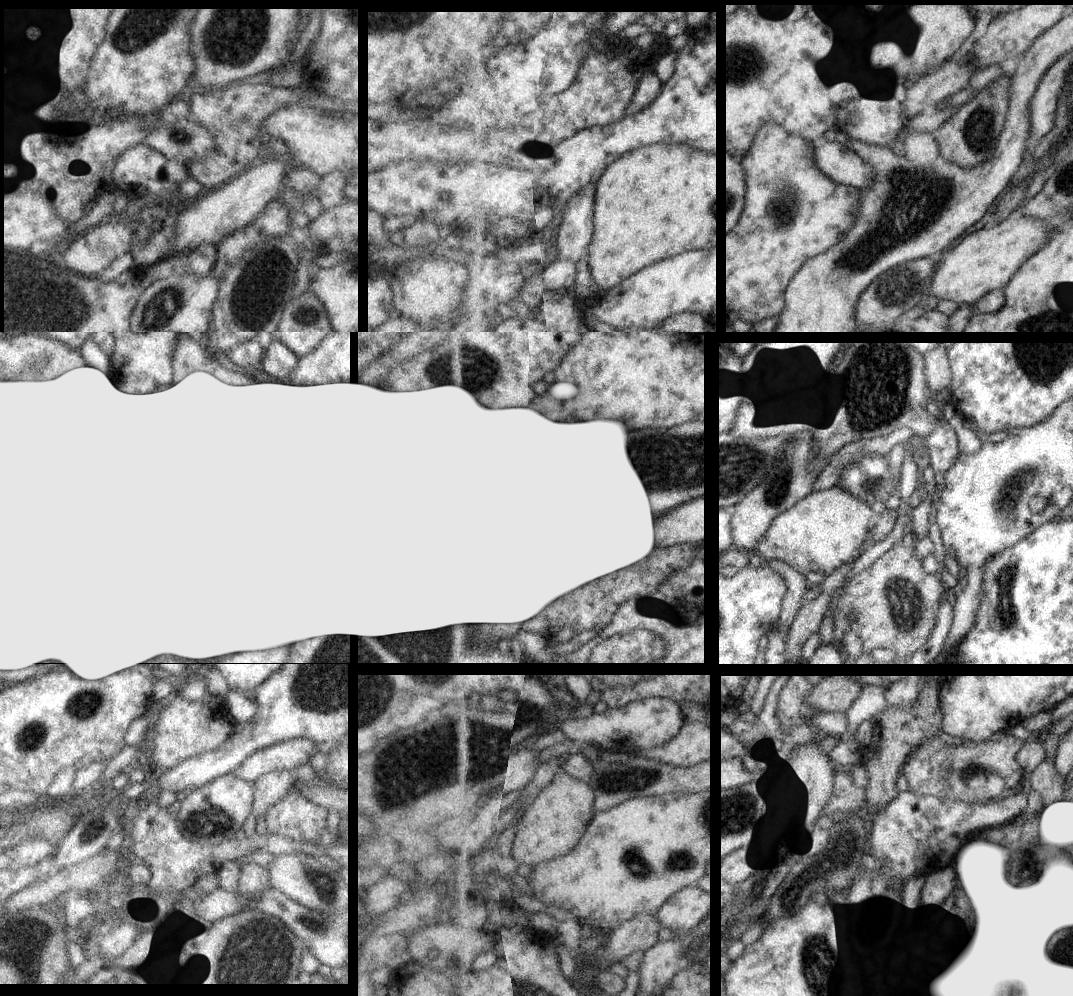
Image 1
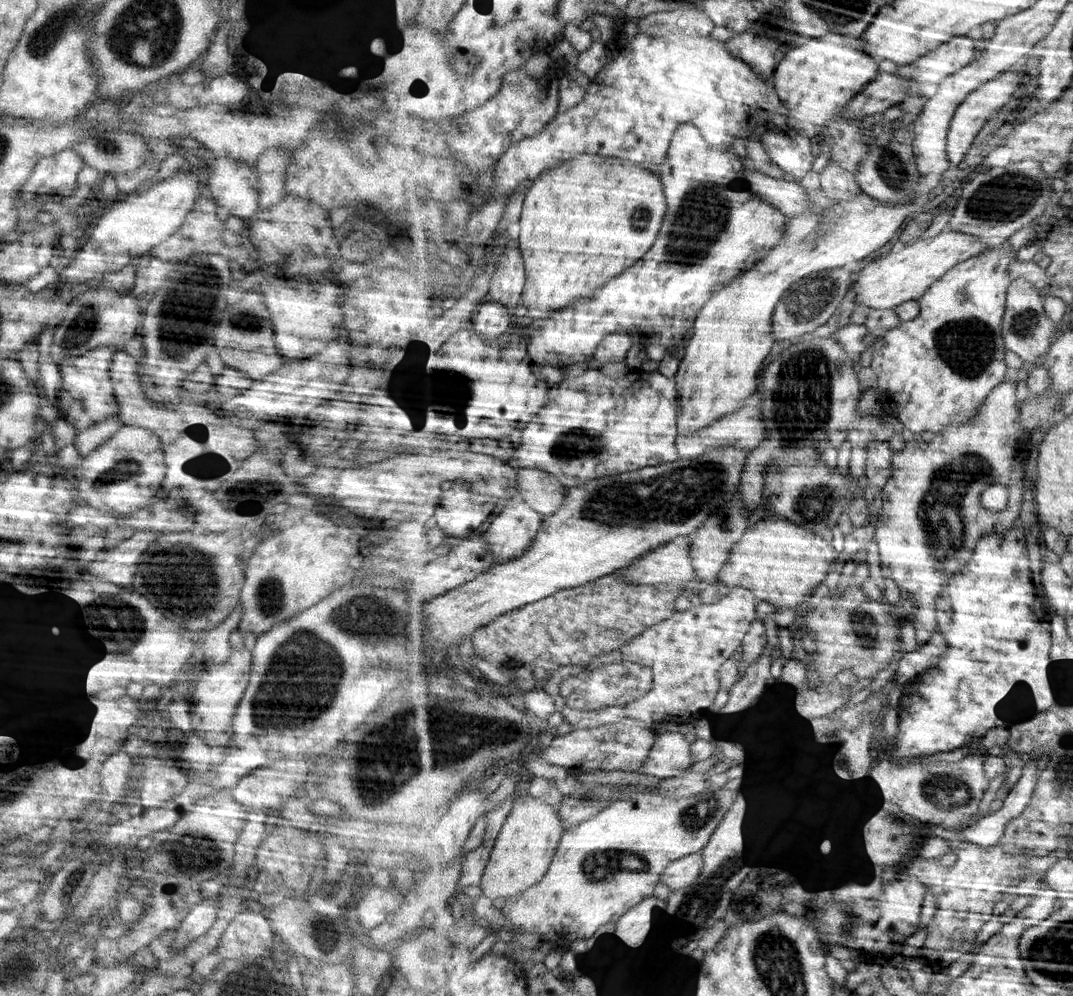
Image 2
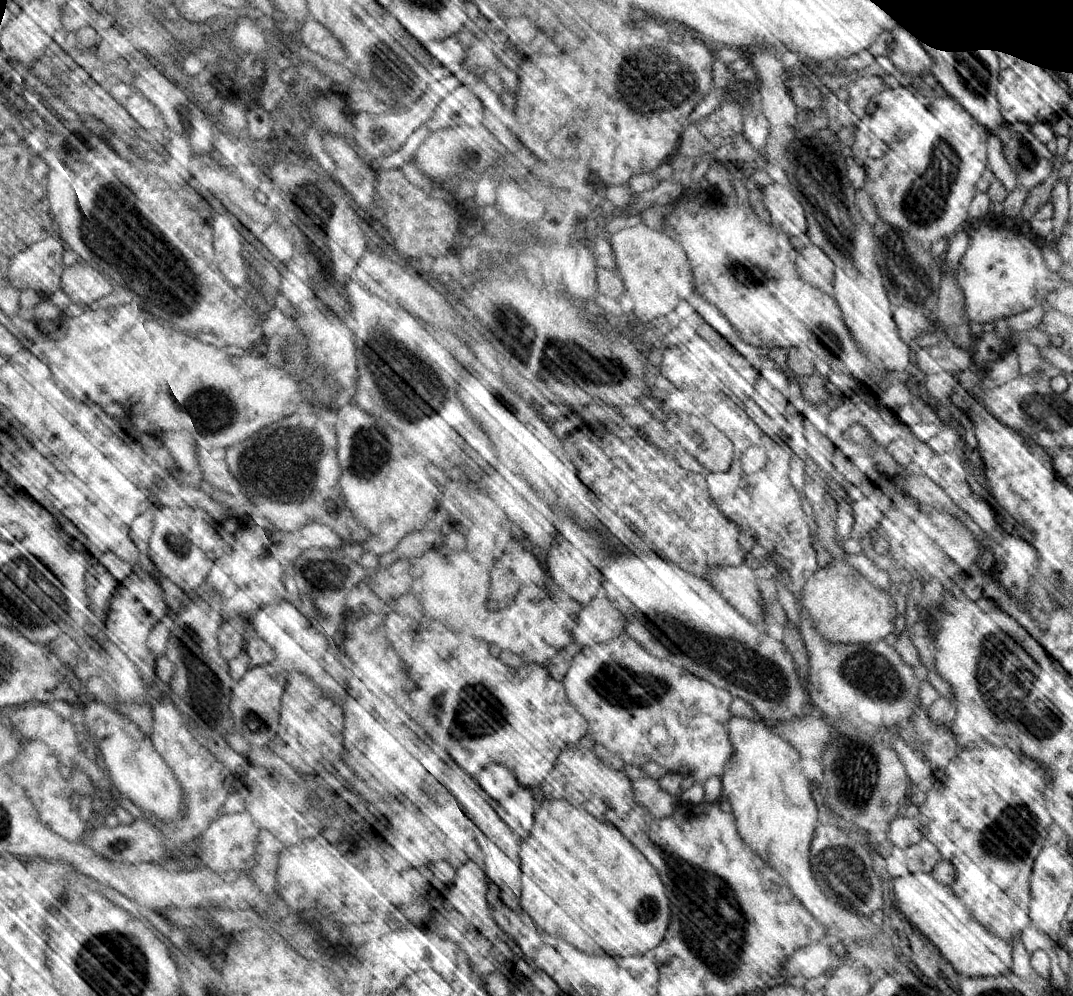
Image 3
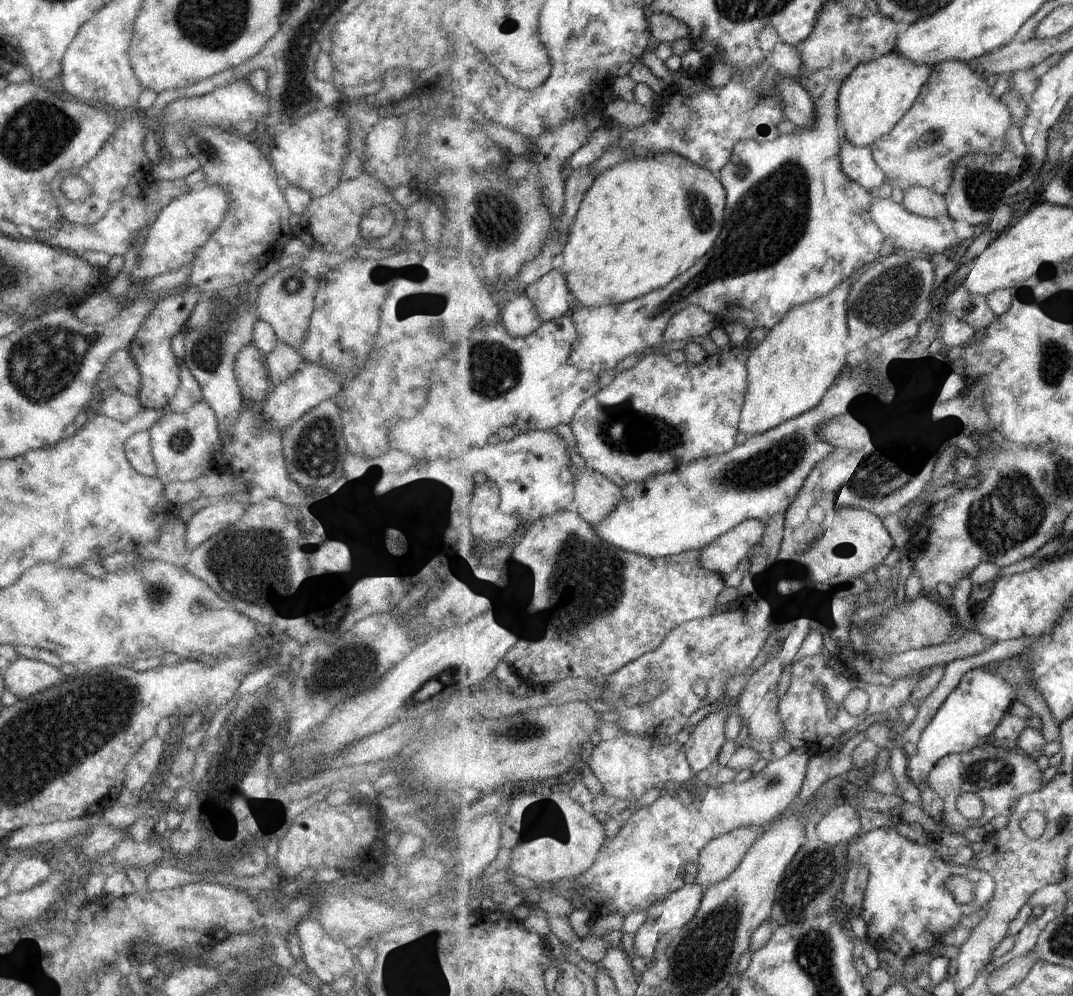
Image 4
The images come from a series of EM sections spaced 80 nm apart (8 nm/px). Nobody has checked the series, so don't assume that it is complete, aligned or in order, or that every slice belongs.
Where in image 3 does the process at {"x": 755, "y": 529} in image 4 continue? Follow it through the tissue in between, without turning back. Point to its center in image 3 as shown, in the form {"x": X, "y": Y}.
{"x": 737, "y": 583}

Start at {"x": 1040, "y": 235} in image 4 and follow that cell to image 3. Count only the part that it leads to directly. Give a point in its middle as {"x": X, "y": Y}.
{"x": 929, "y": 906}

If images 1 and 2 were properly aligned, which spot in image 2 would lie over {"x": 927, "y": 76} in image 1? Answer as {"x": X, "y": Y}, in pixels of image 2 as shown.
{"x": 838, "y": 105}

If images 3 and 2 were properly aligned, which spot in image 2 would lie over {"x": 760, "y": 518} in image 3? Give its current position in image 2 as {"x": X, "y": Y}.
{"x": 695, "y": 635}

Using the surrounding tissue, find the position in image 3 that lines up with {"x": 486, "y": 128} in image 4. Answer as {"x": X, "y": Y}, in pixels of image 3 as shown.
{"x": 401, "y": 924}

